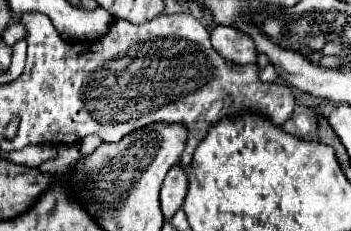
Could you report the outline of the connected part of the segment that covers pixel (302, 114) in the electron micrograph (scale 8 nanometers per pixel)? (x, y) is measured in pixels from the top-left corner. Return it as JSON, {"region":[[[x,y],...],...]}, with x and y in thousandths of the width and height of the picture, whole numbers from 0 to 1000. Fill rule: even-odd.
{"region":[[[846,459],[835,511],[823,511],[801,554],[858,606],[897,606],[909,554],[909,494],[880,459]]]}

